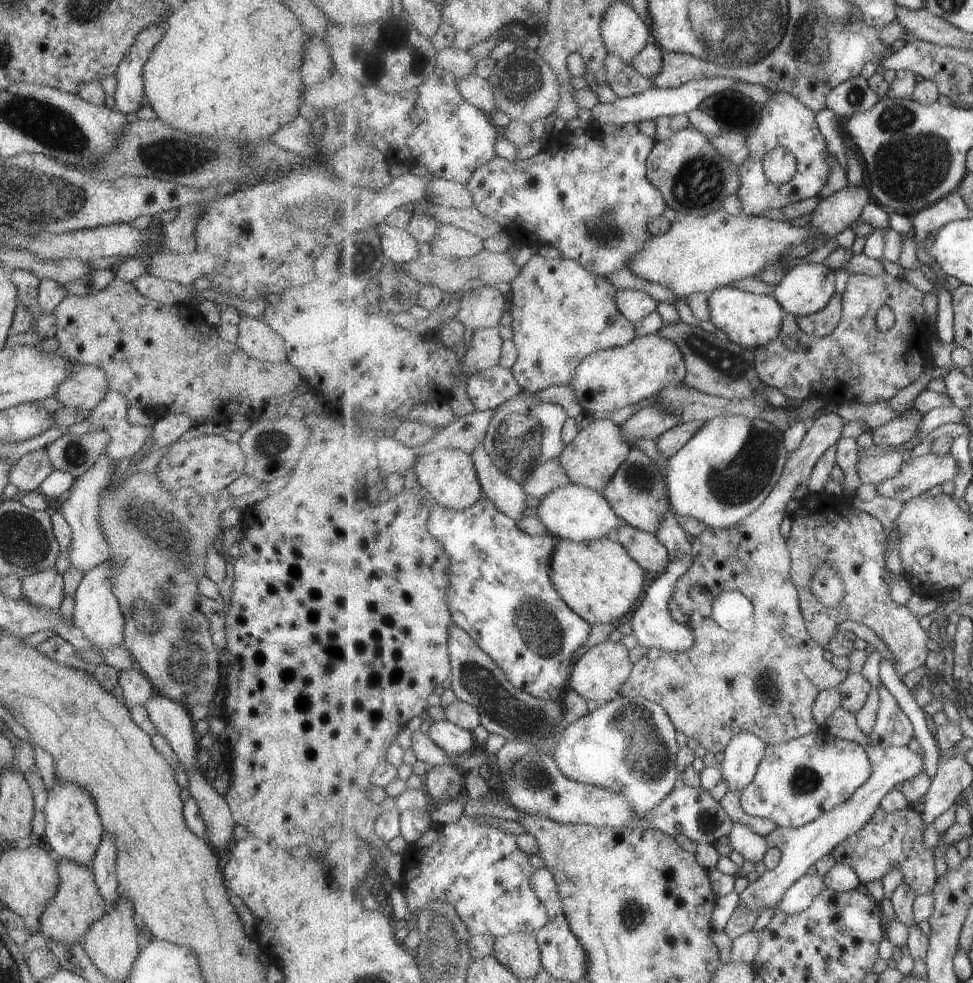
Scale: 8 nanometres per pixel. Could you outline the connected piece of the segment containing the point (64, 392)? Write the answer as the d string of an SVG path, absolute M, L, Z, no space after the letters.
M71 363L67 378L57 384L54 397L63 407L92 410L108 391L104 372L89 364Z

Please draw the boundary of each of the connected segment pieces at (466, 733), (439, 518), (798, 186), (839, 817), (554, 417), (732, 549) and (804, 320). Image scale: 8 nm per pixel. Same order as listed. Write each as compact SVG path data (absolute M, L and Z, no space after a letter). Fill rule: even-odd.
M447 719L433 722L428 733L452 757L467 755L476 746L472 731Z
M486 496L465 510L457 511L437 505L429 516L428 527L429 532L445 546L445 552L451 558L451 588L447 598L454 622L465 628L479 646L497 661L519 690L543 700L555 700L562 691L567 691L575 666L571 656L583 644L587 644L592 624L563 600L551 580L551 560L557 538L552 534L526 533Z
M775 92L771 100L764 105L761 122L755 132L747 136L749 156L737 166L741 176L741 186L736 195L741 202L742 213L749 216L766 215L773 208L782 210L788 204L795 204L808 198L819 196L827 186L831 176L831 164L827 164L827 140L819 132L816 112L811 110L802 100L789 92ZM784 147L795 154L798 165L797 174L783 184L775 184L767 178L764 169L764 158L768 152Z
M873 745L866 746L867 754L874 765L874 772L871 778L851 797L847 802L835 806L831 812L813 820L809 824L803 825L798 829L787 827L776 827L775 832L769 834L769 844L779 846L783 852L781 862L775 870L767 869L756 881L747 885L746 889L740 894L741 904L749 910L761 912L767 908L776 908L779 902L782 902L785 892L793 884L797 883L799 878L807 874L807 870L813 866L820 858L832 852L843 844L849 836L859 832L877 812L881 801L899 782L911 780L917 776L921 770L925 770L925 756L919 752L913 752L909 746L881 748Z
M523 389L517 396L497 407L484 440L485 448L491 454L495 466L522 485L535 467L560 457L566 450L563 426L569 418L567 409L533 396L537 396L537 392Z
M825 413L820 415L819 418L814 420L812 427L805 434L801 446L795 452L789 454L789 459L786 462L786 467L784 468L783 474L777 486L774 490L771 491L771 494L767 497L767 500L763 502L762 506L753 511L753 514L749 514L745 520L731 526L731 528L711 528L707 527L707 530L696 536L692 542L693 547L693 556L695 560L693 566L677 581L675 592L673 592L673 598L669 602L669 608L673 618L679 624L688 626L693 630L695 634L695 644L685 651L665 651L659 649L648 650L636 663L634 663L634 668L629 680L623 684L620 696L632 696L632 697L643 697L656 703L659 703L662 707L665 707L665 710L668 712L668 715L671 717L671 720L674 721L675 726L679 731L684 733L688 738L696 739L701 747L704 747L707 750L708 757L717 752L724 752L727 747L730 746L731 740L735 736L739 736L742 732L752 732L757 736L760 736L767 742L768 745L777 745L790 740L811 734L811 732L817 732L821 729L815 716L813 716L813 708L816 699L819 694L823 692L826 688L837 688L849 675L850 671L848 670L839 670L835 668L830 660L827 660L823 654L825 654L825 647L819 642L815 642L810 632L807 630L806 620L804 619L802 608L800 605L800 598L798 593L798 588L795 586L794 580L791 576L792 569L792 556L790 553L790 547L788 544L788 538L783 538L779 528L781 528L781 522L787 518L787 504L789 500L793 499L793 492L797 490L797 486L801 484L806 484L810 479L812 472L814 471L815 465L819 462L819 458L833 446L841 440L841 434L845 430L845 424L847 421L841 416L835 413ZM727 591L737 591L742 592L753 602L755 607L755 612L751 618L747 618L741 628L737 632L731 632L723 628L715 618L713 618L712 608L715 600L719 598L720 594Z
M835 292L829 304L815 312L805 316L799 316L799 326L810 335L834 333L836 326L840 324L843 314L843 293Z

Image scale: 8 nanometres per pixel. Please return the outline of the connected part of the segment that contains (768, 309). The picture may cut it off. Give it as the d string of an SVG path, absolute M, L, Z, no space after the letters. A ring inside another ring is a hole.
M731 286L718 287L711 293L709 310L710 322L715 327L724 331L734 343L749 349L761 348L777 340L788 313L774 295L753 294Z

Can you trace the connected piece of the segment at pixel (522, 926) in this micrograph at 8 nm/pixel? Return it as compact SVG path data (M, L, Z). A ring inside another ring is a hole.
M461 816L453 824L436 825L414 844L407 846L405 854L405 897L411 915L418 915L431 902L447 902L457 909L471 935L486 934L499 938L517 932L536 933L549 922L547 906L531 886L531 876L539 870L528 862L529 854L517 847L517 835L501 828L480 824L476 817Z

